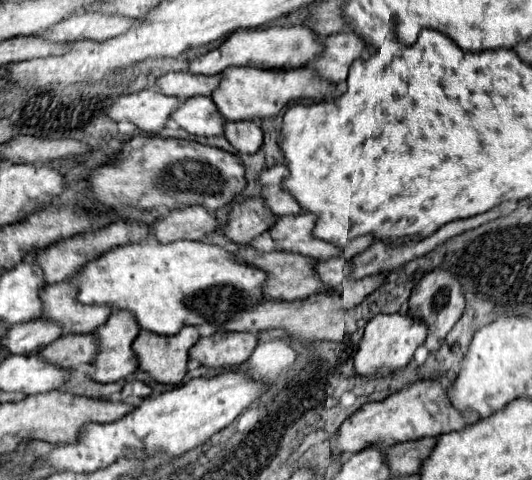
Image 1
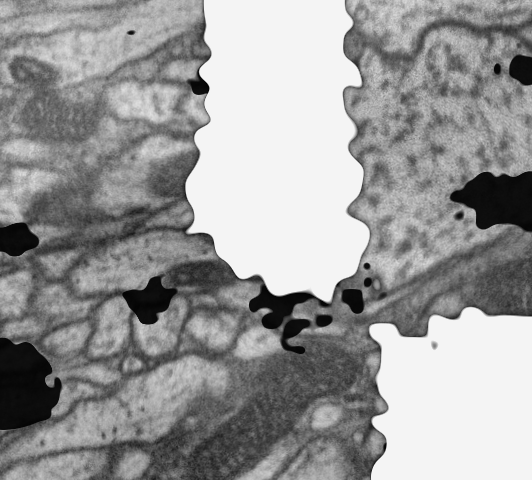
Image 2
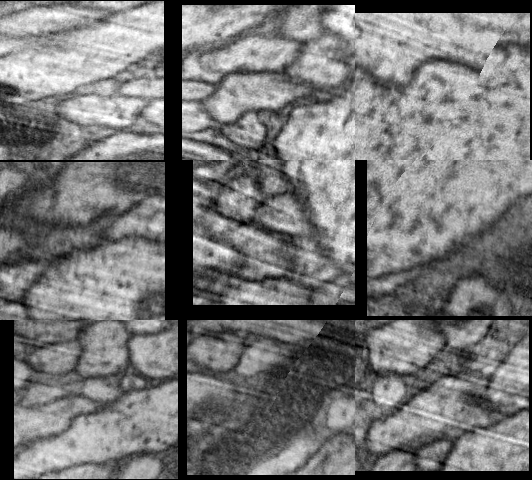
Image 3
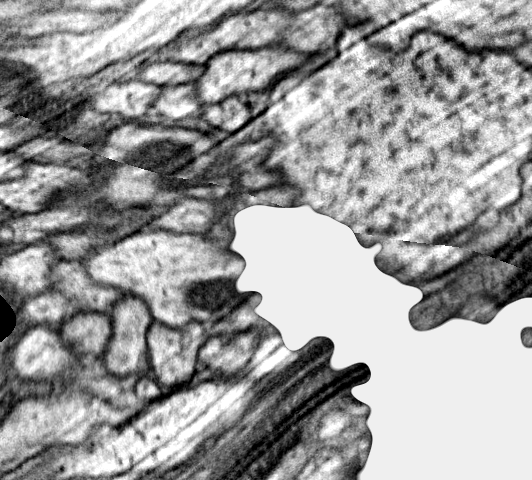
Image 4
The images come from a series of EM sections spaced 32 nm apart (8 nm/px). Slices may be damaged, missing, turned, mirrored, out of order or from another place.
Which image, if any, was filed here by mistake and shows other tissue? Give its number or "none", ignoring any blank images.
none

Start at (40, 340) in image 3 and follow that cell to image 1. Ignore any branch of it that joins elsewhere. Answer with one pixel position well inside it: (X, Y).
(63, 304)

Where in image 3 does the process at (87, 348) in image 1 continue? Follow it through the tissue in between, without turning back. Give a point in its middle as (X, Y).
(58, 359)

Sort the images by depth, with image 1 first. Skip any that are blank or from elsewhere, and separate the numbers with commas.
1, 4, 2, 3

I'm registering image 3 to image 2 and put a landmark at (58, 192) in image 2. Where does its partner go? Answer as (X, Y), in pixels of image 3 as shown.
(27, 193)

